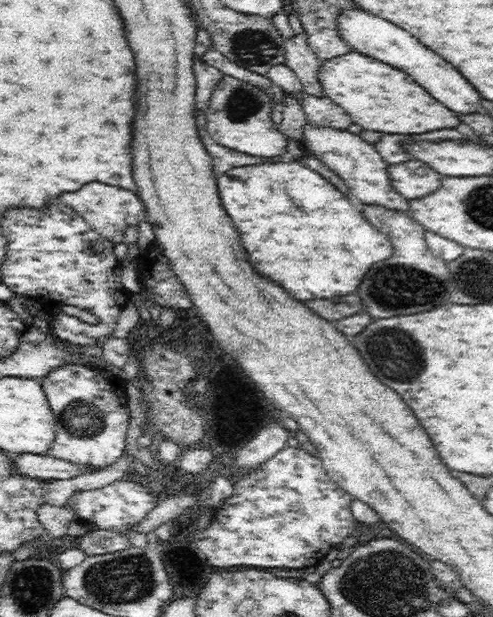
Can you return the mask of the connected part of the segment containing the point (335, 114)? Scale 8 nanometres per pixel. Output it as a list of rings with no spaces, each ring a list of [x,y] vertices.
[[[305,94],[300,95],[300,102],[307,121],[315,126],[346,130],[352,124],[350,115],[330,97]]]

